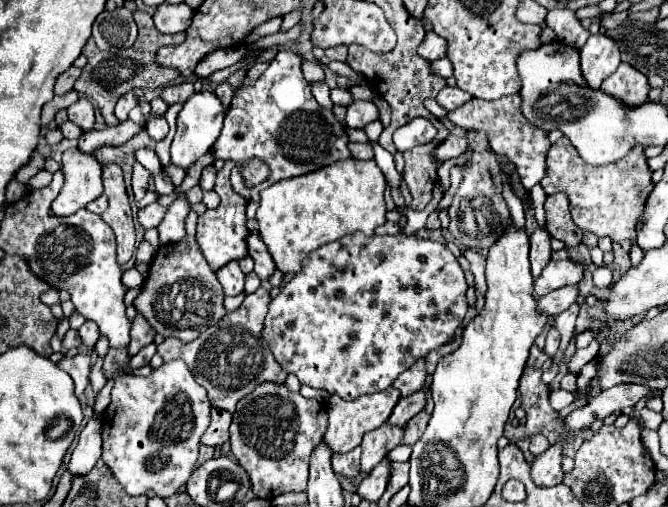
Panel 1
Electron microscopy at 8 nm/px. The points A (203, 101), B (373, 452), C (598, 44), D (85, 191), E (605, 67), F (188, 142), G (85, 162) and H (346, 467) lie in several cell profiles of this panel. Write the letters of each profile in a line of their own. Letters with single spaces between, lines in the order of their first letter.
A F
B
C E
D G
H

